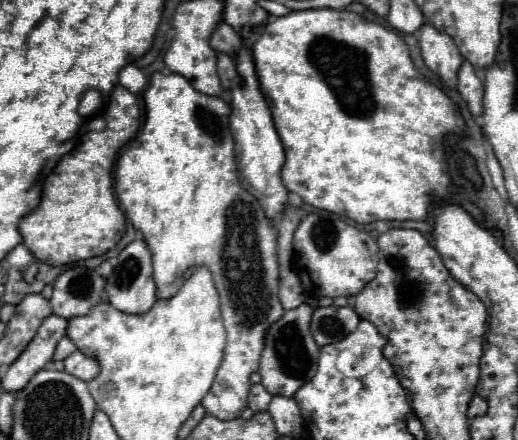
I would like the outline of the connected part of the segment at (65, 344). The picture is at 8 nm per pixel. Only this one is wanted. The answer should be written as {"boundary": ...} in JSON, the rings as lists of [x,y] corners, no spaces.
{"boundary":[[[62,338],[56,346],[56,352],[54,352],[54,360],[64,360],[66,356],[70,356],[72,352],[76,350],[76,346],[68,340],[68,338]]]}

